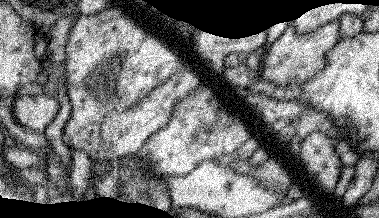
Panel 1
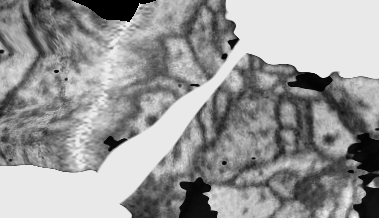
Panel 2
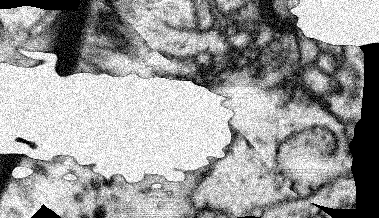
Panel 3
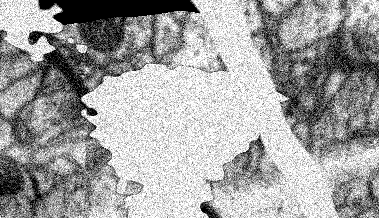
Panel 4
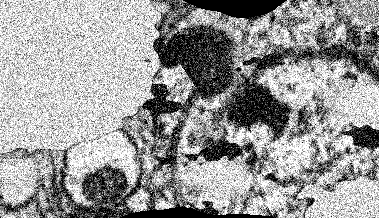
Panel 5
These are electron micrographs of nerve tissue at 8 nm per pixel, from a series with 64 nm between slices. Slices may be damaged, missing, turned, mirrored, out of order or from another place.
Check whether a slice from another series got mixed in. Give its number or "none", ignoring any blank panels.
5

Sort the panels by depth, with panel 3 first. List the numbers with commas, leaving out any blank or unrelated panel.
3, 4, 2, 1

